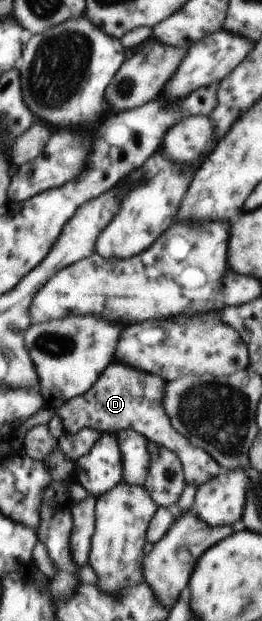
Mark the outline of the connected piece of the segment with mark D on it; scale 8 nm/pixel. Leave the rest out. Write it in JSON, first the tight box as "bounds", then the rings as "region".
{"bounds":[55,361,223,488],"region":[[[115,361],[109,365],[109,368],[106,368],[105,374],[85,395],[74,397],[55,411],[62,418],[65,432],[72,435],[84,428],[97,429],[100,433],[111,433],[112,435],[133,429],[149,441],[171,449],[182,462],[185,483],[199,488],[203,483],[215,478],[223,471],[223,468],[210,454],[207,454],[206,450],[200,449],[187,436],[180,435],[173,428],[163,404],[165,395],[166,381],[160,376]]]}

